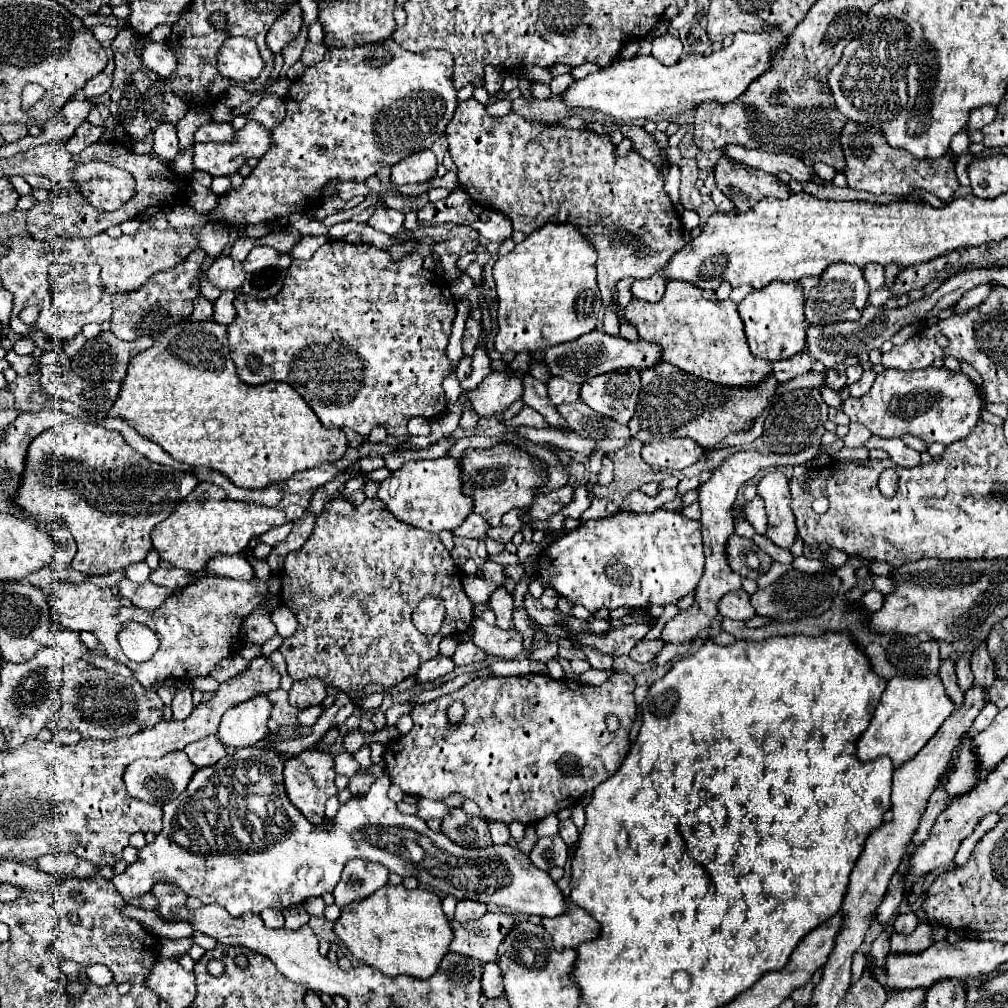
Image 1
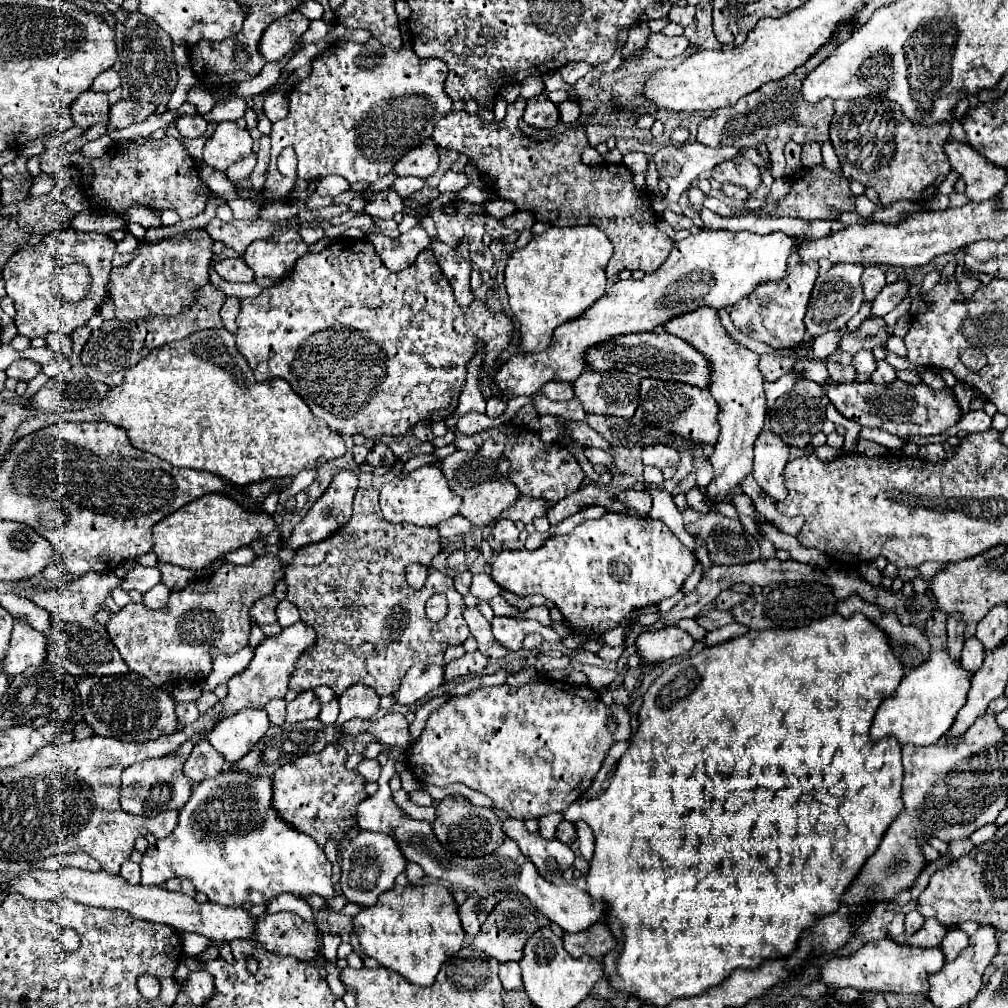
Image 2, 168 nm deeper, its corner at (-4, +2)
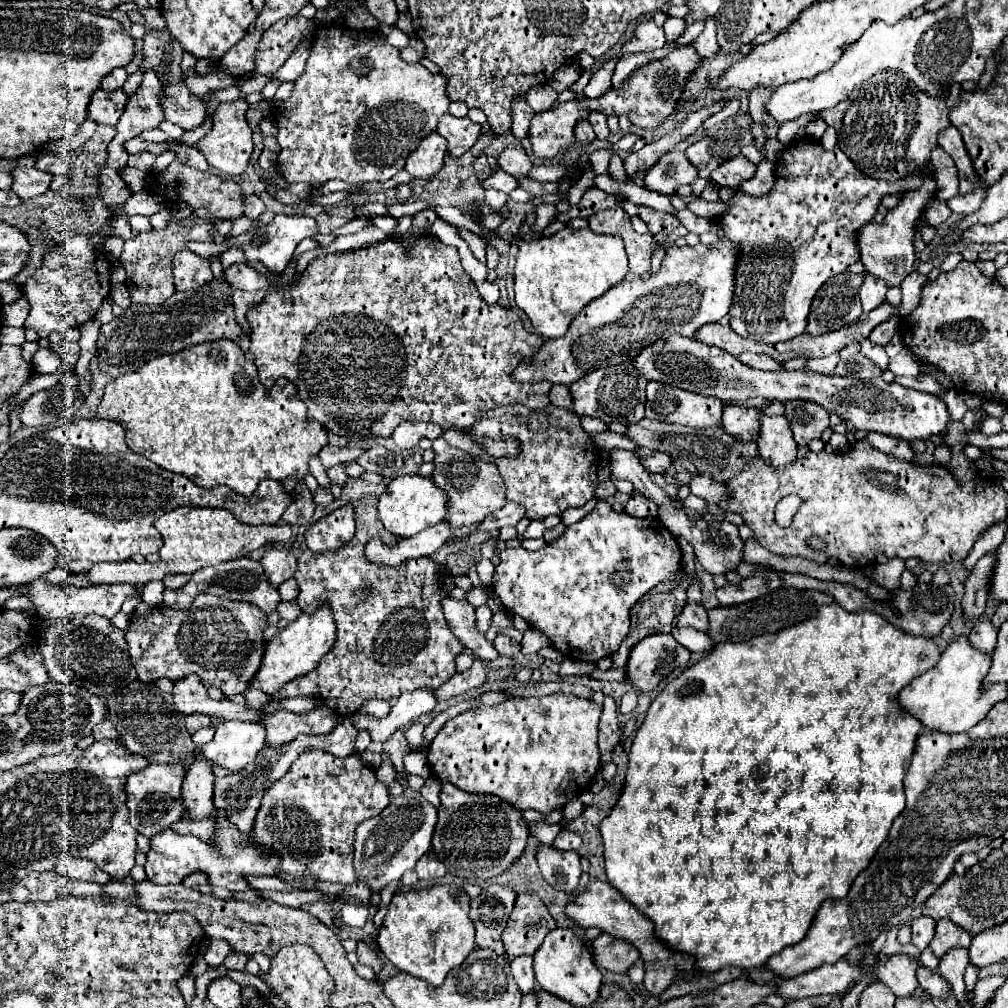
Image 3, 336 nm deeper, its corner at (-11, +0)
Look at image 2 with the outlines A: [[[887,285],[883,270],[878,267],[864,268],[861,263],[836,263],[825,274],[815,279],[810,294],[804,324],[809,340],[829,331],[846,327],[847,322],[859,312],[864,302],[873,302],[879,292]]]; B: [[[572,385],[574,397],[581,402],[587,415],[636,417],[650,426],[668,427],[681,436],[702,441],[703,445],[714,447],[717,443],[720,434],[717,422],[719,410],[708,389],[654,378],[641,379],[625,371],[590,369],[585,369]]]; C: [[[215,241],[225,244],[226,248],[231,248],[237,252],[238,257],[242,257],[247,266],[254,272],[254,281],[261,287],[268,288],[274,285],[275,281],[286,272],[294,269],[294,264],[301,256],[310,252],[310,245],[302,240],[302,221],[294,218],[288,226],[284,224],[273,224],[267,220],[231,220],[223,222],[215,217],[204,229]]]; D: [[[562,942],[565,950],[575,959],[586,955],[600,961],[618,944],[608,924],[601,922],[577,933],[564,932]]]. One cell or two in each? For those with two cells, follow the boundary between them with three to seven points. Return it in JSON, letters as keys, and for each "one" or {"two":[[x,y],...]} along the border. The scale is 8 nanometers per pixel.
{"A":{"two":[[864,268],[860,275],[864,301]]},"B":{"two":[[641,379],[639,381],[638,404],[635,408],[634,416]]},"C":{"two":[[278,225],[265,238],[255,239],[245,249],[242,257]]},"D":"one"}

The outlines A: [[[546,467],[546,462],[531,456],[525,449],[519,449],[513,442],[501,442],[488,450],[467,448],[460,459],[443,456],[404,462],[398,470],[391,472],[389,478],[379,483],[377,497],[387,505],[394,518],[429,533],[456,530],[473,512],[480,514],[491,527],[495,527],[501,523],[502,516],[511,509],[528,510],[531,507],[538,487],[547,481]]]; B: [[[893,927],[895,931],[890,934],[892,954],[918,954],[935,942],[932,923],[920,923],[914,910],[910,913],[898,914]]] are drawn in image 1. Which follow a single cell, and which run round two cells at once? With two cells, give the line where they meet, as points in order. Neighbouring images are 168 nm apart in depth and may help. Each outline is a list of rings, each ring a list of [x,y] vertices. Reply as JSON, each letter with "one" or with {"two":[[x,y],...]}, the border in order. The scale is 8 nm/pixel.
{"A":{"two":[[460,459],[461,489],[473,500],[472,509],[474,511]]},"B":{"two":[[920,923],[908,933],[893,931]]}}

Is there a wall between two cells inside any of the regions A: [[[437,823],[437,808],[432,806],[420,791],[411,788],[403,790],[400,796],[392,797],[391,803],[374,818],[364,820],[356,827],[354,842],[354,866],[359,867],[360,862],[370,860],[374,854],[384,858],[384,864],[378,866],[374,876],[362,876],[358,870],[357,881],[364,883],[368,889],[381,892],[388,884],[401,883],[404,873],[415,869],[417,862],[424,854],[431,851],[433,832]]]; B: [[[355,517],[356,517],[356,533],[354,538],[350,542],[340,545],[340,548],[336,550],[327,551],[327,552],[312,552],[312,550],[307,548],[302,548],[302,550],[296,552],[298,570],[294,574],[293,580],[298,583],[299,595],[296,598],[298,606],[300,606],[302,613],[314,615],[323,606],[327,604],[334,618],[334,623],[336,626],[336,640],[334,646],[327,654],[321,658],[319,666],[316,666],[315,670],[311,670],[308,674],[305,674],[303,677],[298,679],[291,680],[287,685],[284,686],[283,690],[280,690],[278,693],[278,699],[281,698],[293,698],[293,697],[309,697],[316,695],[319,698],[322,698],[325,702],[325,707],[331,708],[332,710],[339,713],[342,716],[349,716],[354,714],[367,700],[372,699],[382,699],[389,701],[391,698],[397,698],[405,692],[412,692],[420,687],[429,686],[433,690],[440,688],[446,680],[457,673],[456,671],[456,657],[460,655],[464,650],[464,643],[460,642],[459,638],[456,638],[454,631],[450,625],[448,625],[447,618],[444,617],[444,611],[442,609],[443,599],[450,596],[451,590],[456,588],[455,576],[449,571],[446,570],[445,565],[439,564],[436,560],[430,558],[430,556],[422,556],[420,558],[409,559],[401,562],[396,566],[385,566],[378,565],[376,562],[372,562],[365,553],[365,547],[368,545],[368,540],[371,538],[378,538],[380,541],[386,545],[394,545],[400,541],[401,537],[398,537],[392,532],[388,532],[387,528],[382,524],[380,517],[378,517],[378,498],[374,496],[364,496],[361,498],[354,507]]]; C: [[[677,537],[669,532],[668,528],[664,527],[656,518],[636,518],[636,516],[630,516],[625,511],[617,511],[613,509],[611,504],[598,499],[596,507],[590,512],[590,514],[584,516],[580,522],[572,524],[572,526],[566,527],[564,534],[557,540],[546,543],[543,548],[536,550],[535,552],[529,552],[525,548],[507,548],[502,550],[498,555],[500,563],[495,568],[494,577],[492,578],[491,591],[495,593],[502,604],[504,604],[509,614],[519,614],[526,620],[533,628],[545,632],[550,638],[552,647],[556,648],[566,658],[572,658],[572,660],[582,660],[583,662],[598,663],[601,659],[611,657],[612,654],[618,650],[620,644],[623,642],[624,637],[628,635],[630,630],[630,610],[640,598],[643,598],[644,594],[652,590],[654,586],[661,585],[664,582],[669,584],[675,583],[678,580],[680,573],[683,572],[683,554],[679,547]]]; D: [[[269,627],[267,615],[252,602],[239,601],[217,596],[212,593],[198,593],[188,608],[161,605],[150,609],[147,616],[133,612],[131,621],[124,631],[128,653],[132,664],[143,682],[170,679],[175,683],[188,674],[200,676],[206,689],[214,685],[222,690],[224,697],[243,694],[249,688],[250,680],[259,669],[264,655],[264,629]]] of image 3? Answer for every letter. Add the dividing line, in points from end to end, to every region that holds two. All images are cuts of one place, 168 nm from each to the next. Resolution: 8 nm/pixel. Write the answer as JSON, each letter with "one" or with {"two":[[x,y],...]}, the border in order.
{"A":"one","B":"one","C":"one","D":"one"}

